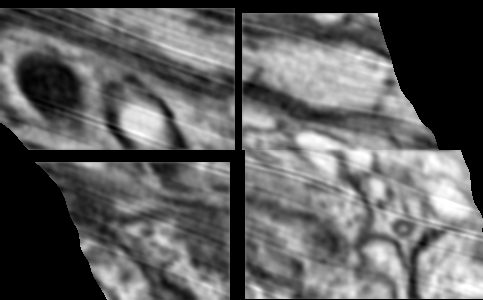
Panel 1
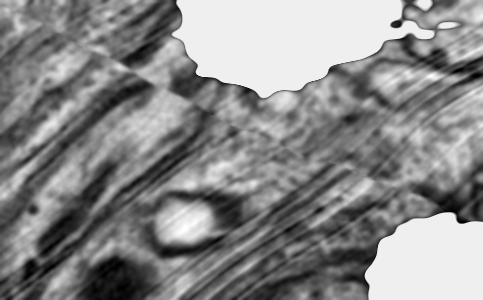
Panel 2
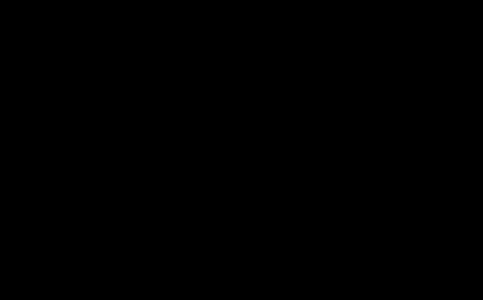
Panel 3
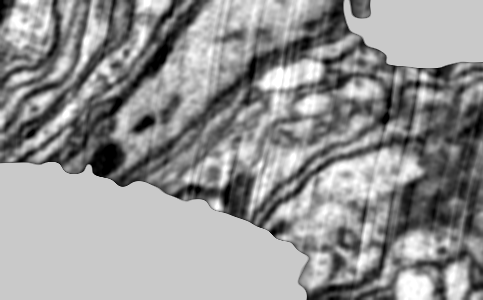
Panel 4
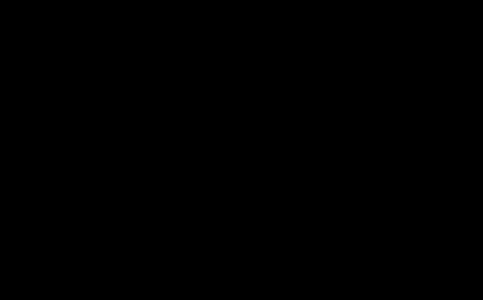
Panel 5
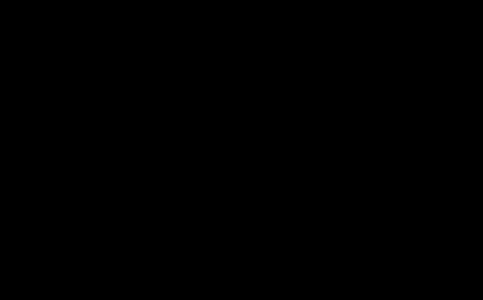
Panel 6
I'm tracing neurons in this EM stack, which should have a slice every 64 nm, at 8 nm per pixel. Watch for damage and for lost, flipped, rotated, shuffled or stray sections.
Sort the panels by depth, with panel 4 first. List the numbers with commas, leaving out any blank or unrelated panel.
4, 2, 1

